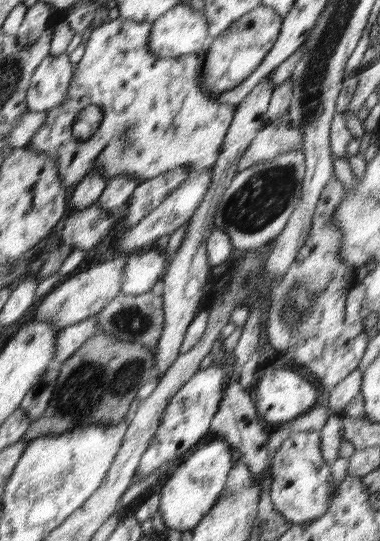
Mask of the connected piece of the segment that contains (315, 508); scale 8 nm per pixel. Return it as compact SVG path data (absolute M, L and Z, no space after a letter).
M319 430L291 432L275 453L270 474L272 504L293 525L317 521L328 511L332 499L336 497L337 487L331 481L331 467L321 457Z

